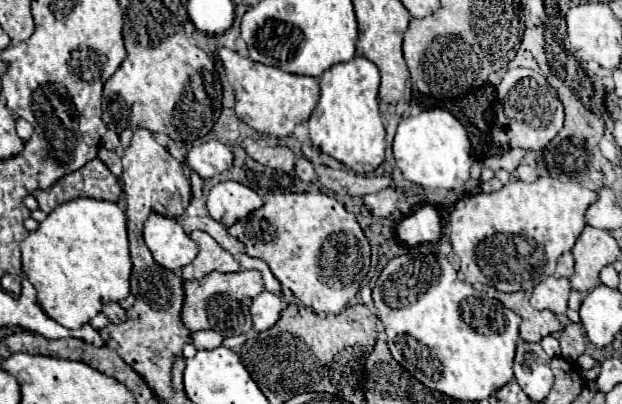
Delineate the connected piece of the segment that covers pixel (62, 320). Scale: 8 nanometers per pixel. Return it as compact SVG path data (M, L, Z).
M81 196L57 206L39 224L39 228L21 242L21 252L23 276L35 286L41 308L47 316L51 316L65 328L81 328L101 312L103 304L119 302L129 294L129 278L133 266L127 246L127 216L115 202Z

